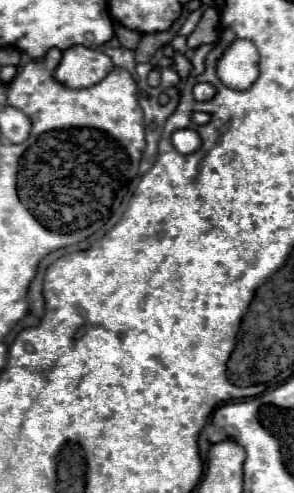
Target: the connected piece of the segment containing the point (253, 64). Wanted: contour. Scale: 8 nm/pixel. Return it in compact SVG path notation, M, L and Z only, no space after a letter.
M236 38L218 58L216 74L224 86L246 90L258 78L258 54L250 40Z

